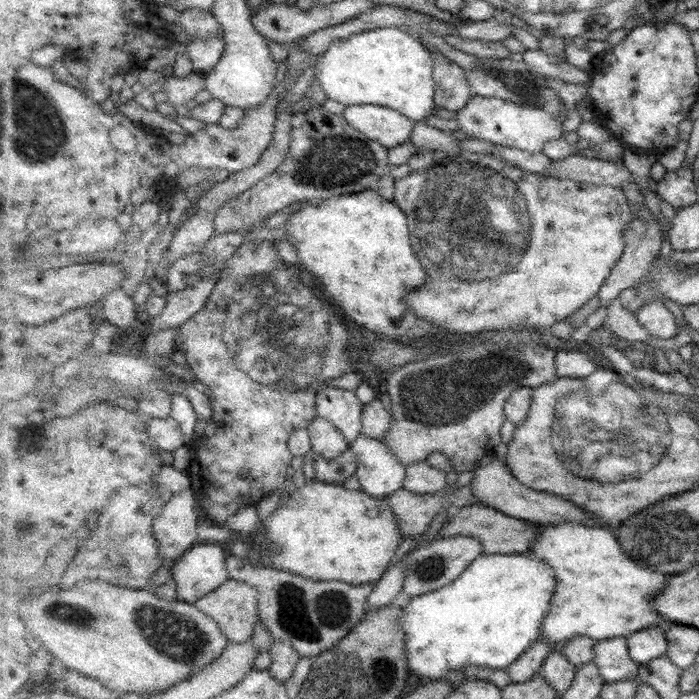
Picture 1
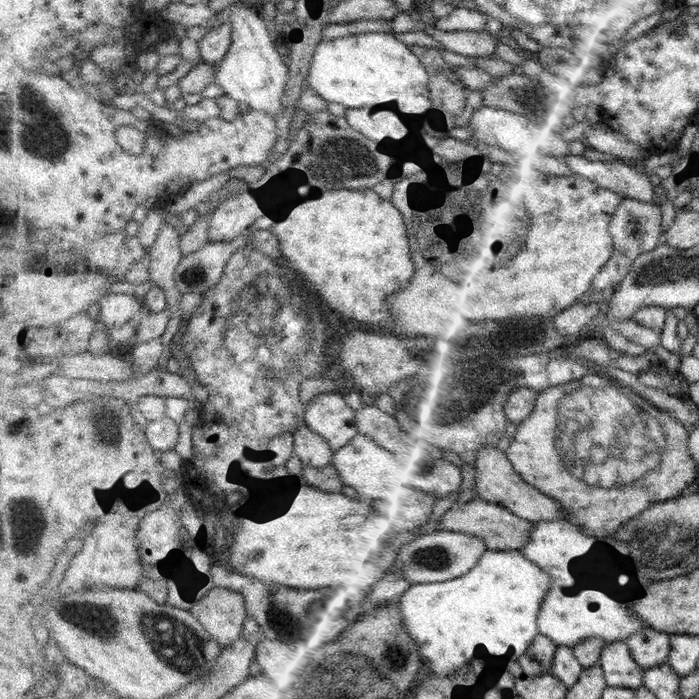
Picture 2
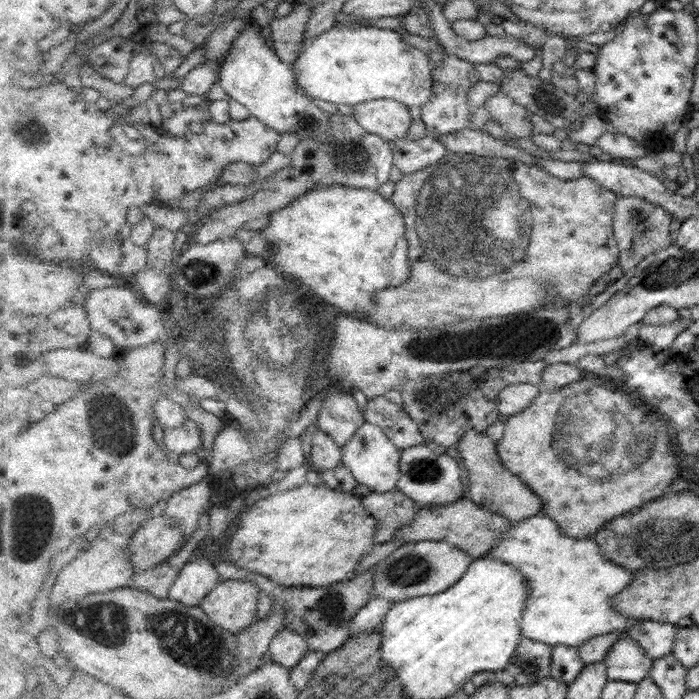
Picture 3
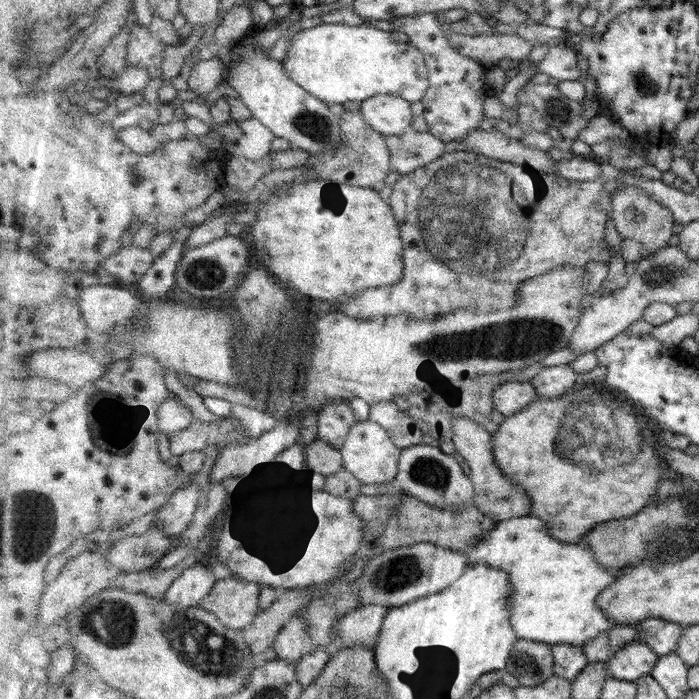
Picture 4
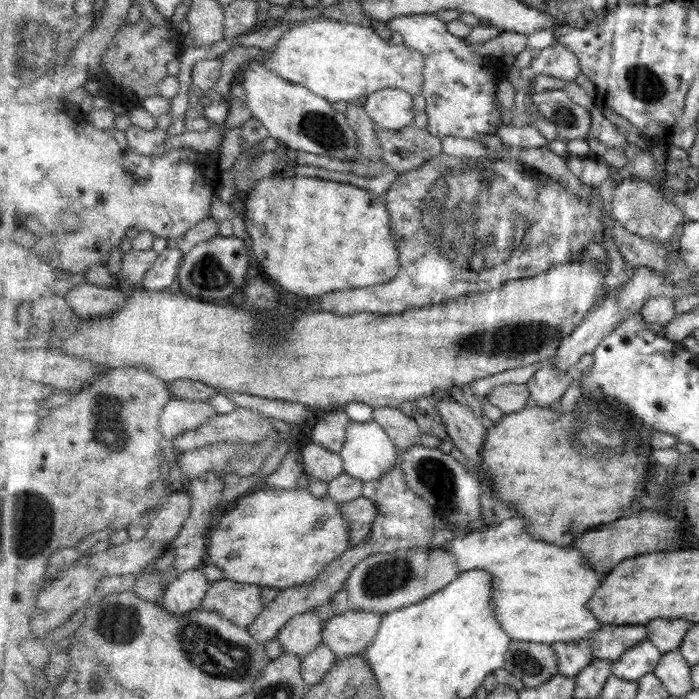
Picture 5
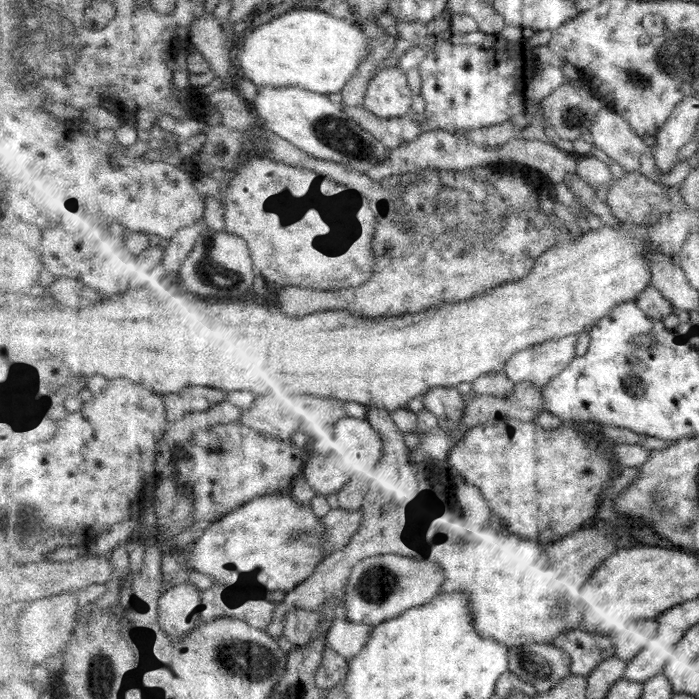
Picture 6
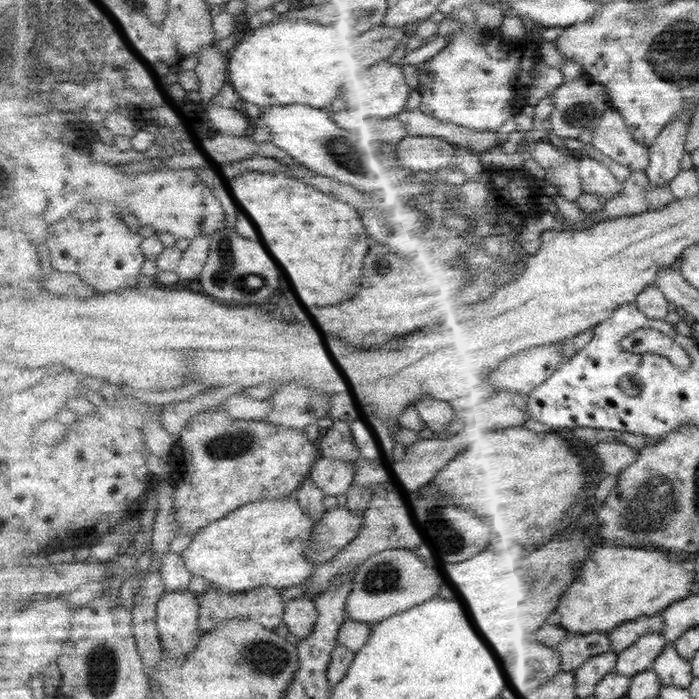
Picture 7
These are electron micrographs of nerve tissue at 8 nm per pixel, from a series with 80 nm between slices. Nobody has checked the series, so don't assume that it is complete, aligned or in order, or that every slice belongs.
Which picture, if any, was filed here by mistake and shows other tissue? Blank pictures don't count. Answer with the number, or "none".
none

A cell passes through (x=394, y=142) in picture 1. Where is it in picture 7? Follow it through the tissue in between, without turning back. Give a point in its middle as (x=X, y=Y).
(x=384, y=94)

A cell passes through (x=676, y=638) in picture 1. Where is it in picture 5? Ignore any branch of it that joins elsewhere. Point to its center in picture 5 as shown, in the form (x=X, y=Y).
(x=696, y=645)

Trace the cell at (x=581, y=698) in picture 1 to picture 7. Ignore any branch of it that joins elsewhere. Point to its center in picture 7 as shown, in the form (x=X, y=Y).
(x=589, y=676)

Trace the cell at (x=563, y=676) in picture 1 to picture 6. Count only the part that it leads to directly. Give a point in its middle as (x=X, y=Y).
(x=588, y=651)

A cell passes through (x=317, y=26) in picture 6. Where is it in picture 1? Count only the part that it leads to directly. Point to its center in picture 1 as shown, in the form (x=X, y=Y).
(x=384, y=67)

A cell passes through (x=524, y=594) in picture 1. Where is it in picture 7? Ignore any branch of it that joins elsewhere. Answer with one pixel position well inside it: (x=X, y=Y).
(x=425, y=668)

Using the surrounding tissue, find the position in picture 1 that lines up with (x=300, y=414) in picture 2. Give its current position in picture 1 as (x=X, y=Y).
(x=313, y=411)

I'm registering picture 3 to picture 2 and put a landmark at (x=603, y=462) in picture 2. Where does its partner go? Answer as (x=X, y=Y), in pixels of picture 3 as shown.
(x=601, y=457)

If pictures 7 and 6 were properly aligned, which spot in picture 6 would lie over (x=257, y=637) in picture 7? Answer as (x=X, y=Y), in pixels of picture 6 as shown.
(x=252, y=638)

